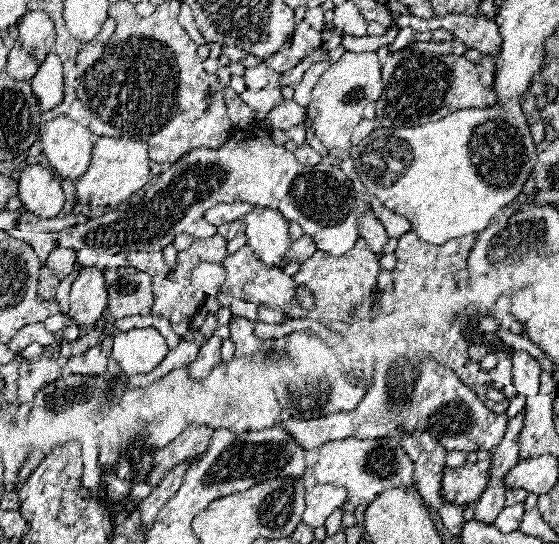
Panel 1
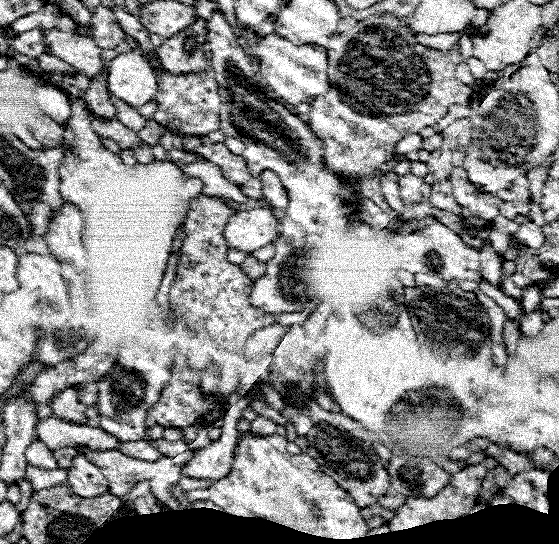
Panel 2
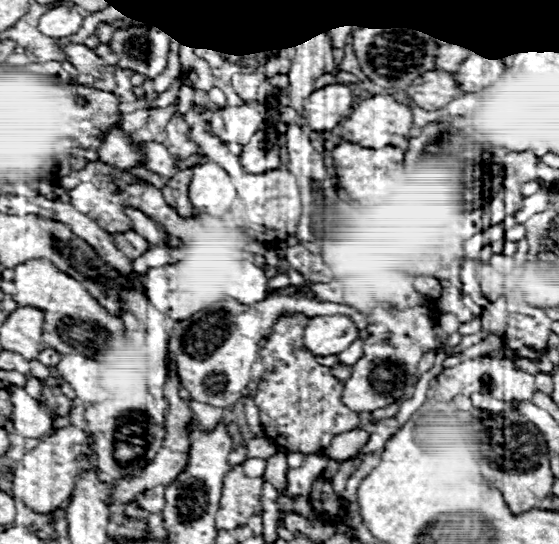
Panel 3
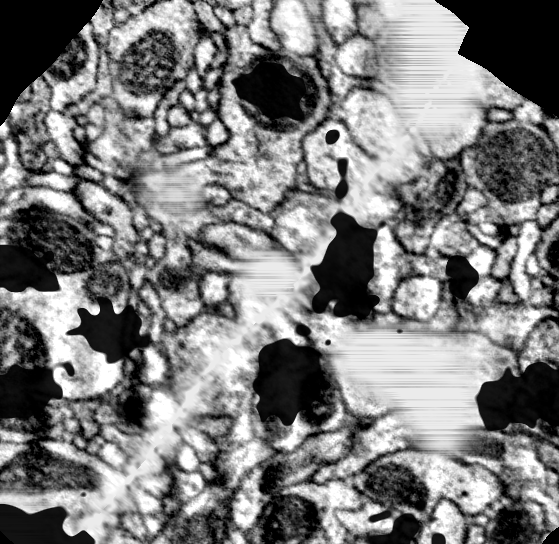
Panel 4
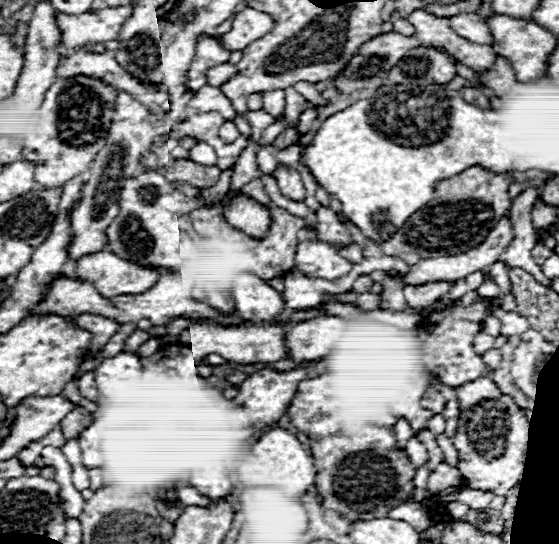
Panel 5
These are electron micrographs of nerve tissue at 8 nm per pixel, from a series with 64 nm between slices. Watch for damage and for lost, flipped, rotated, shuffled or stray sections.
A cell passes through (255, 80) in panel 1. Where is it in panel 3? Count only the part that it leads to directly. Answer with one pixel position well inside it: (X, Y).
(491, 283)

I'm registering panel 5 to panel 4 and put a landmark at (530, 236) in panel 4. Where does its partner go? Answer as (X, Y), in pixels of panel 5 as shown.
(69, 498)

